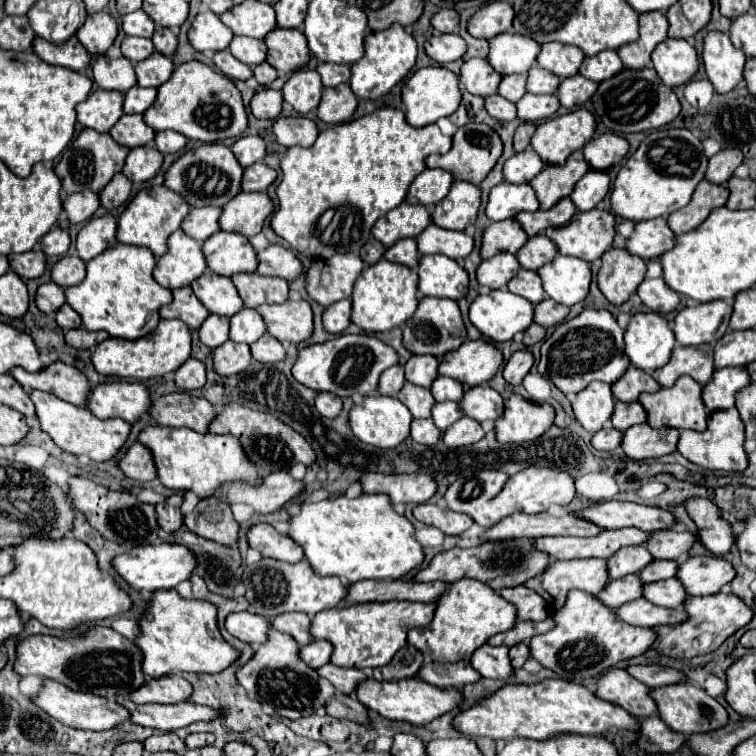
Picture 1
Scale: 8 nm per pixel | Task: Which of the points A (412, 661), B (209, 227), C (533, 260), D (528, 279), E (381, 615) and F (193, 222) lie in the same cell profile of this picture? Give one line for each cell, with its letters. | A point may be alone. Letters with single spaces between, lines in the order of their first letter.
A
B F
C
D
E

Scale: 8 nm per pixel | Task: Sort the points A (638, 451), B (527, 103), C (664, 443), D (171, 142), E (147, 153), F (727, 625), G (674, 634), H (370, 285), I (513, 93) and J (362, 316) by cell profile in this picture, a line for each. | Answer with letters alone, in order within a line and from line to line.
A C
B
D
E
F G
H J
I

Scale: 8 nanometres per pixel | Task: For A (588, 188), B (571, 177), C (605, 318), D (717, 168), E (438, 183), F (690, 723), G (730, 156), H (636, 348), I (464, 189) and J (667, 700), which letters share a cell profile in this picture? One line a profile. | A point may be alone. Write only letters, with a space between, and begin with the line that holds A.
A
B
C
D G
E
F J
H
I

